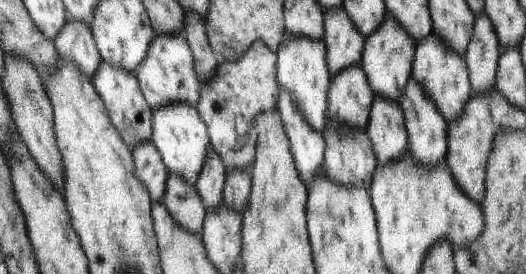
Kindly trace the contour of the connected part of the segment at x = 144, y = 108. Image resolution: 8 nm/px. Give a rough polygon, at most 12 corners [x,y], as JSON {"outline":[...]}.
{"outline":[[101,58],[93,82],[130,148],[151,141],[136,75]]}

